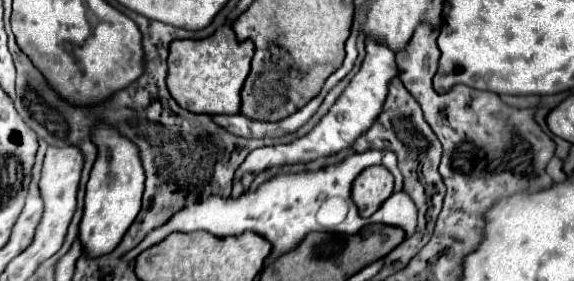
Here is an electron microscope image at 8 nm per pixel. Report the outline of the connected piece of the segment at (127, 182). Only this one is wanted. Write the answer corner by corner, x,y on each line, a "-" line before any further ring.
92,126
92,142
98,148
98,156
92,166
86,188
86,208
80,222
80,240
84,242
84,250
88,250
88,254
108,254
108,250
118,246
120,238
126,234
128,226
140,212
144,192
144,170
138,146
112,126

